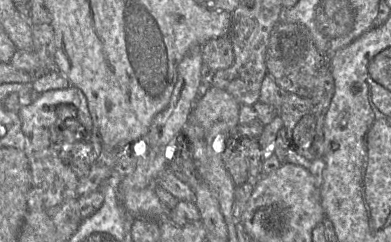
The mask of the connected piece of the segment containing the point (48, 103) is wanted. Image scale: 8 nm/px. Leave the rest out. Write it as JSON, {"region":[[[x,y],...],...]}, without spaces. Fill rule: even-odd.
{"region":[[[74,86],[66,89],[54,89],[37,94],[35,100],[20,108],[21,130],[26,136],[39,128],[51,128],[57,122],[56,108],[69,104],[76,109],[76,121],[82,125],[87,134],[92,130],[92,117],[88,102],[83,92]]]}

